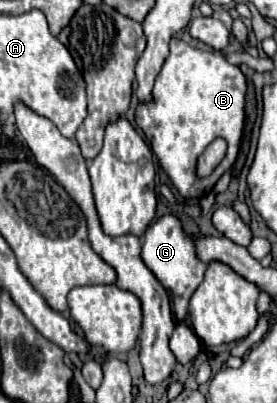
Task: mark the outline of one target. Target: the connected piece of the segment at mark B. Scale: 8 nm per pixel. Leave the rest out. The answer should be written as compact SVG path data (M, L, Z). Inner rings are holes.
M180 38L170 40L170 54L156 78L152 100L140 102L136 108L136 124L150 142L160 166L168 172L174 188L184 198L198 198L202 192L212 190L218 178L232 168L244 128L244 98L246 78L222 52L198 50ZM216 138L228 142L226 158L208 178L198 180L196 158Z

